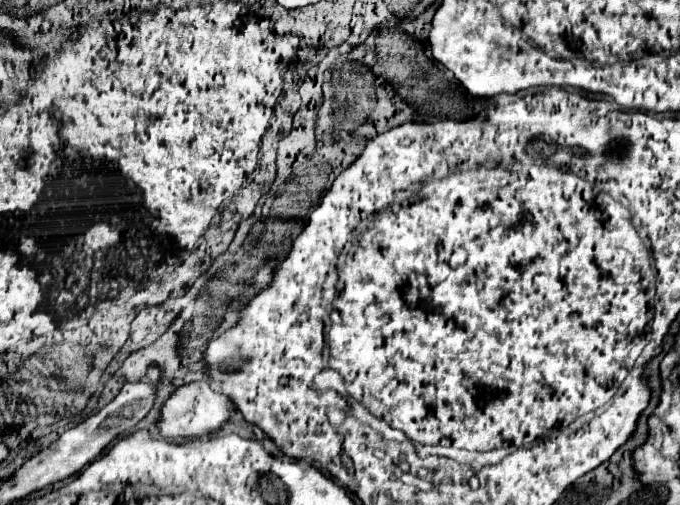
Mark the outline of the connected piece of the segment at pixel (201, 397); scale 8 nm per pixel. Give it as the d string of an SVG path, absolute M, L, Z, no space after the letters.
M199 380L193 382L189 386L183 386L179 390L175 390L169 400L165 402L163 410L161 410L161 418L159 418L159 432L163 438L195 438L195 436L203 436L215 428L219 428L223 422L229 420L229 412L233 408L233 402L227 396L215 394L209 388L209 380Z

